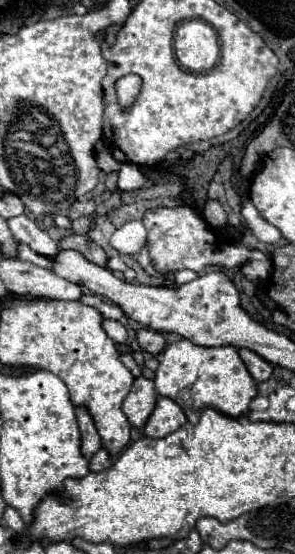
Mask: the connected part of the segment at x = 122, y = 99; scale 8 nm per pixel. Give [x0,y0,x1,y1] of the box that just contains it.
[115,73,141,111]

